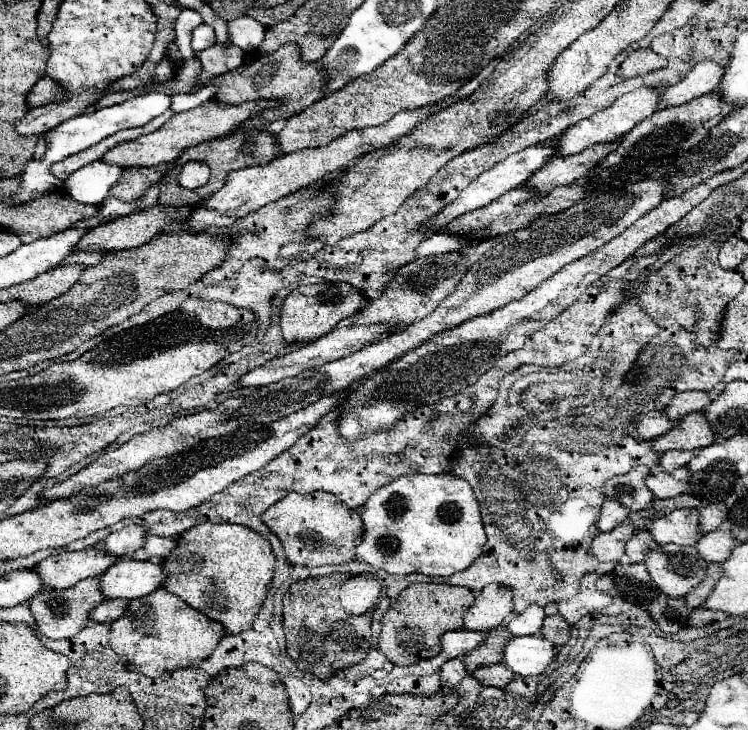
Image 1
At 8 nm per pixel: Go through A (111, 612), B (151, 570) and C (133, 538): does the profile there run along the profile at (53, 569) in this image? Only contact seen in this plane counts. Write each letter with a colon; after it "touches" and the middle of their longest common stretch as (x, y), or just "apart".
A: apart
B: touches (107, 569)
C: touches (108, 551)

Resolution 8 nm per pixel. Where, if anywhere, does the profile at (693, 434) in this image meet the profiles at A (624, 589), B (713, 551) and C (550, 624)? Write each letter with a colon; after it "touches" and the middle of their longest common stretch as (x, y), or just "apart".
A: apart
B: apart
C: apart

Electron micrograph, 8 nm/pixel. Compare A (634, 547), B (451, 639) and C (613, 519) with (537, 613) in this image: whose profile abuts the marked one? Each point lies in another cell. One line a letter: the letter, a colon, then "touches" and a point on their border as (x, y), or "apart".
A: apart
B: apart
C: apart

